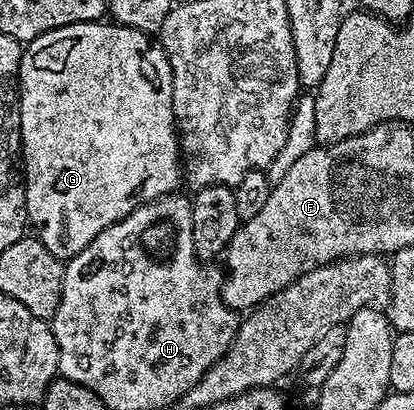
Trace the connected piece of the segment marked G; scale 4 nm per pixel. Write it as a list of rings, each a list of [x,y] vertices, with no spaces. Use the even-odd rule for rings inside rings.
[[[98,21],[95,23],[72,23],[71,25],[63,25],[59,29],[51,29],[47,33],[43,33],[39,37],[28,40],[24,44],[21,53],[21,73],[19,76],[19,94],[21,96],[21,157],[23,160],[23,178],[25,181],[25,213],[28,222],[35,230],[36,238],[43,241],[43,245],[47,245],[47,249],[51,249],[51,253],[55,258],[68,261],[74,259],[79,252],[87,249],[87,245],[91,245],[91,241],[95,241],[95,237],[103,229],[107,229],[112,223],[117,223],[123,217],[127,217],[135,208],[141,207],[144,203],[149,203],[153,199],[158,199],[164,195],[172,195],[178,190],[177,182],[180,184],[183,179],[183,167],[179,162],[179,136],[177,133],[177,125],[173,118],[173,74],[171,73],[171,65],[169,59],[165,55],[165,50],[160,42],[153,43],[148,34],[143,31],[137,31],[133,27],[122,27],[112,21]]]

